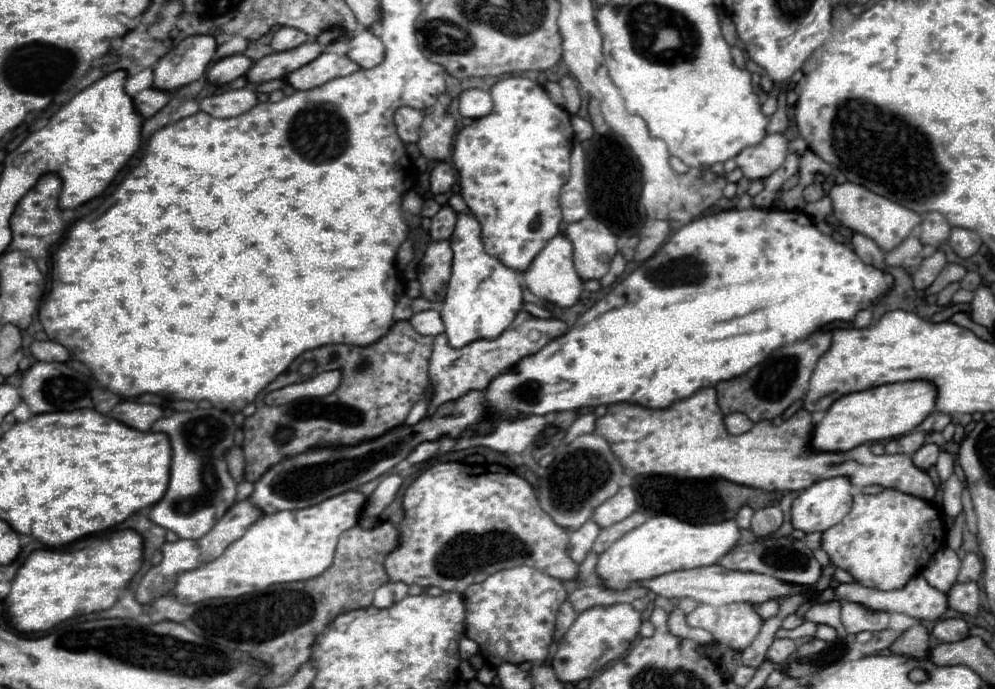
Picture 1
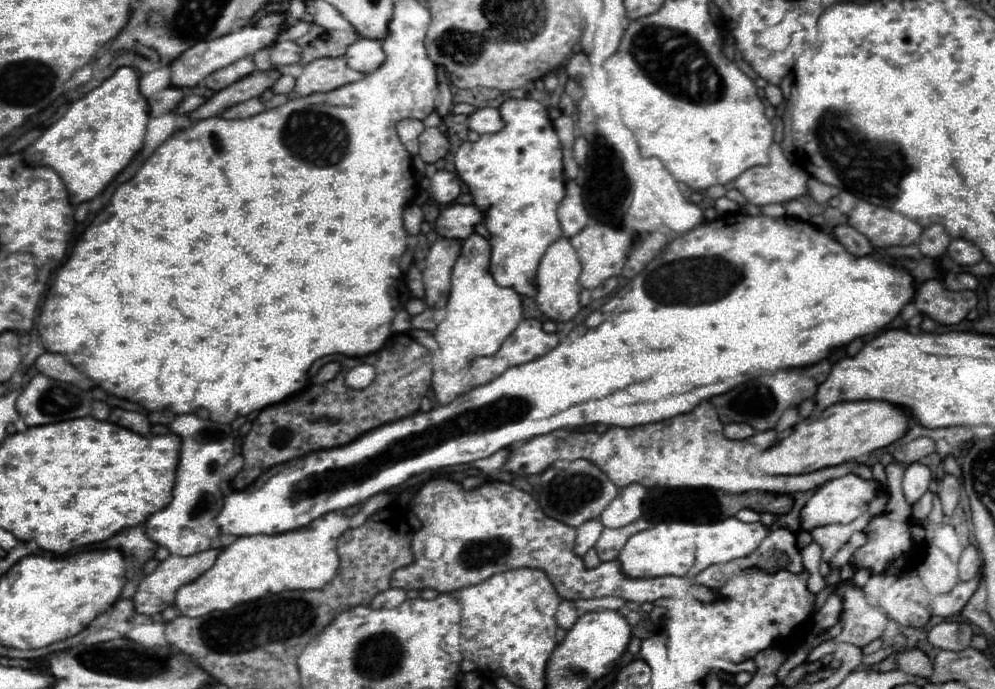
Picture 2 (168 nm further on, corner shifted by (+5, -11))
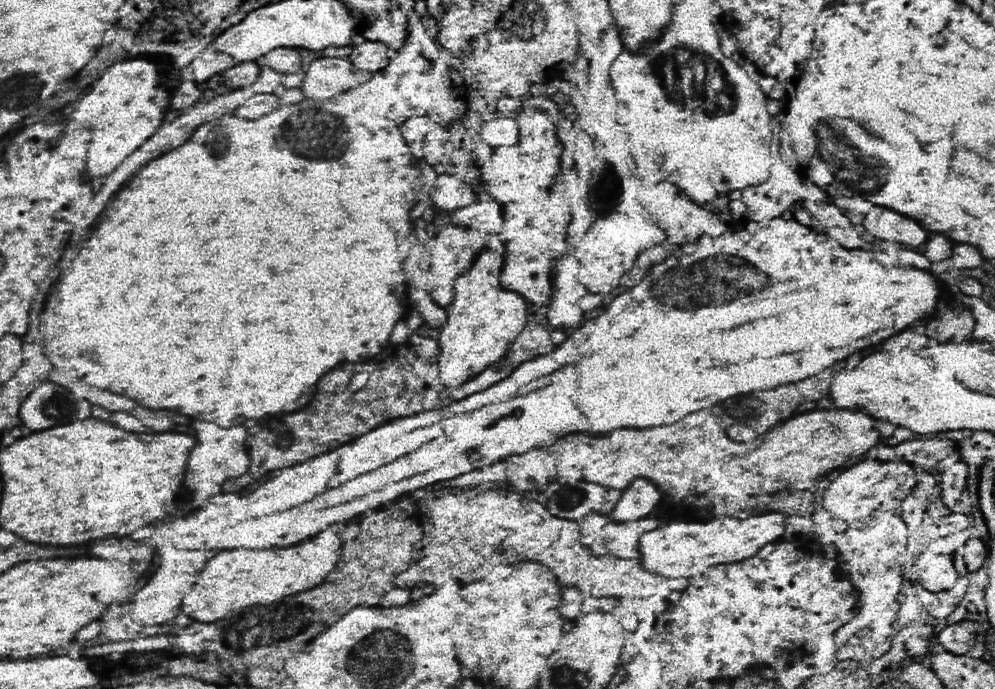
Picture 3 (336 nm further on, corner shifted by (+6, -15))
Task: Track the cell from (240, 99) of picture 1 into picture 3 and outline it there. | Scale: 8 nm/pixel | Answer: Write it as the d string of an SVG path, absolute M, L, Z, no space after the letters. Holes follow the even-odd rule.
M254 94L250 96L242 108L238 108L234 114L238 118L246 118L246 120L258 120L262 116L266 116L268 112L272 112L278 106L278 98L274 94Z

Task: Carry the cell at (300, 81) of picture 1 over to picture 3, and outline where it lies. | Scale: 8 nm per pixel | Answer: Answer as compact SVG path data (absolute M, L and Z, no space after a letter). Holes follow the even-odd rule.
M322 56L310 62L302 92L306 98L324 100L332 98L344 90L350 90L370 78L370 72L354 68L344 56Z

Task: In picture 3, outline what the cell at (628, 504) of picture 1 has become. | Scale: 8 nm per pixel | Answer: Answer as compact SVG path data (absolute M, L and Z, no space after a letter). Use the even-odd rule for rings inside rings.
M634 480L622 494L612 510L612 520L616 522L636 522L648 516L658 500L658 490L650 480Z

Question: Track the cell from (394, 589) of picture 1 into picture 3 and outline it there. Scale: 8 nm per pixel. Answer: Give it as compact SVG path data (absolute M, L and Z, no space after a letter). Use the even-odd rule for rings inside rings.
M392 588L380 602L380 606L402 606L410 602L410 592L404 588Z

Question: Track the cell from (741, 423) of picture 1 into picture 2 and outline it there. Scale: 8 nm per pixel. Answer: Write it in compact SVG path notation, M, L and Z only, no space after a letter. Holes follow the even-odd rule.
M731 422L725 426L725 436L731 438L731 440L743 440L743 438L749 438L753 436L755 430L749 426L749 424L739 424L739 422Z

